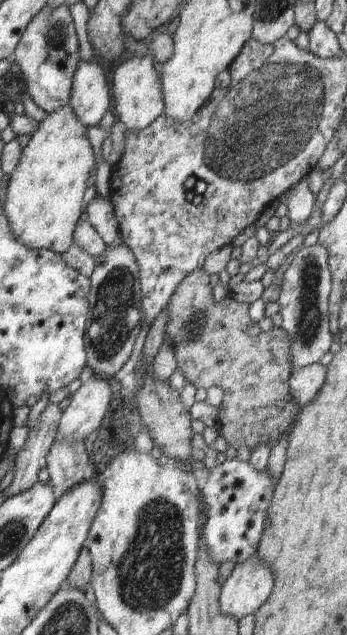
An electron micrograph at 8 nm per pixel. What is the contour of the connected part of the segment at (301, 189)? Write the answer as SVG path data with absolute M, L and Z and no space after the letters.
M307 177L292 186L288 192L290 192L290 196L284 204L288 208L287 216L292 222L289 228L296 228L296 226L300 226L300 223L305 223L313 214L316 197L310 190Z

